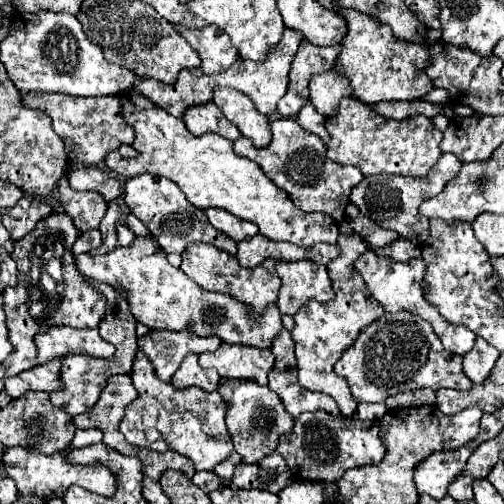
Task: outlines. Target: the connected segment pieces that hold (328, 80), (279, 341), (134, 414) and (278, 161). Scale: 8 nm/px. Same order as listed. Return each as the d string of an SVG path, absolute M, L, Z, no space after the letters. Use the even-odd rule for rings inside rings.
M326 70L310 80L310 102L322 116L332 116L344 96L352 96L350 80L346 76Z
M286 328L274 338L272 354L276 356L276 364L274 364L272 372L268 374L268 386L282 398L288 414L292 414L296 418L302 412L326 410L332 416L342 416L336 402L330 396L326 396L322 392L306 390L298 384L294 344L292 344L290 332Z
M140 352L134 360L132 382L138 398L126 408L126 414L120 422L120 432L130 444L156 452L164 452L168 448L176 450L178 454L188 456L194 462L196 470L212 470L214 464L222 462L234 452L230 434L224 424L226 404L222 404L218 392L202 392L194 386L178 390L170 382L158 380L158 376L154 376L154 366ZM146 428L156 428L158 432L162 432L162 438L156 442L148 442L144 436Z
M282 118L270 124L272 142L266 148L254 148L252 140L244 136L234 142L238 156L258 162L262 172L282 190L290 194L294 204L304 212L324 212L336 222L344 220L344 210L350 202L350 190L364 178L356 166L342 166L326 156L326 144L322 138L306 132L294 118Z

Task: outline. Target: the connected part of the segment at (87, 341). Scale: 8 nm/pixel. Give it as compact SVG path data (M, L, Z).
M56 326L44 334L36 334L34 342L40 364L68 354L92 354L98 358L108 358L114 354L114 346L100 338L98 328L78 330L70 326Z

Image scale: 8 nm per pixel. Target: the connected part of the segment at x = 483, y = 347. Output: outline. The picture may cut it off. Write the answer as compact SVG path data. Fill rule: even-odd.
M478 338L476 346L464 356L464 372L472 382L484 382L490 374L490 370L494 368L496 360L498 360L500 352L486 344L486 340Z

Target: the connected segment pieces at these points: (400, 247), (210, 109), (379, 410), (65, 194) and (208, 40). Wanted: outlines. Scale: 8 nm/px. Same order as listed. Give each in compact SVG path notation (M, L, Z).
M398 240L390 248L380 248L376 254L378 256L390 256L396 262L406 262L406 260L412 260L412 258L420 258L422 256L420 246L414 244L414 242L410 242L410 240Z
M212 102L190 106L184 114L184 124L194 136L214 132L214 134L220 134L228 140L234 140L234 124Z
M358 404L356 416L360 420L376 420L376 418L382 418L386 410L388 410L386 404Z
M66 176L58 180L58 202L62 204L64 212L72 218L78 232L88 232L98 228L102 216L106 214L106 202L98 192L74 192L68 186Z
M176 26L176 30L198 50L202 58L200 68L204 74L222 72L224 68L230 68L238 58L238 50L232 46L230 36L226 36L226 32L220 32L216 26L206 26L202 30Z

